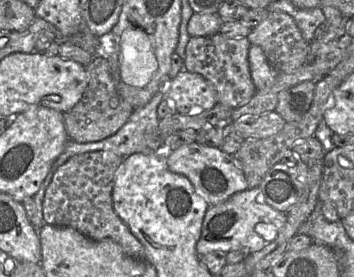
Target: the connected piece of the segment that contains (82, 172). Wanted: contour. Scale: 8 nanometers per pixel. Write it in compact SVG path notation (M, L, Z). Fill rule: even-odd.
M109 150L85 152L69 158L58 167L46 189L43 217L45 223L72 227L95 241L111 239L118 243L128 256L139 261L146 261L143 245L113 208L114 177L122 162L123 157Z

